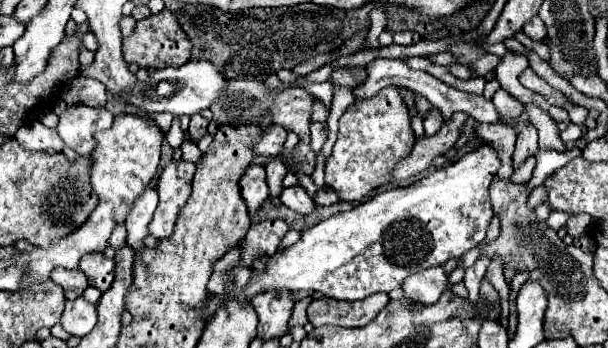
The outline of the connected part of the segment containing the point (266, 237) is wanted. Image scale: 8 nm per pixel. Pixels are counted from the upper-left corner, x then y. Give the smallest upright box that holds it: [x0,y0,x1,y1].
[240,218,290,266]

